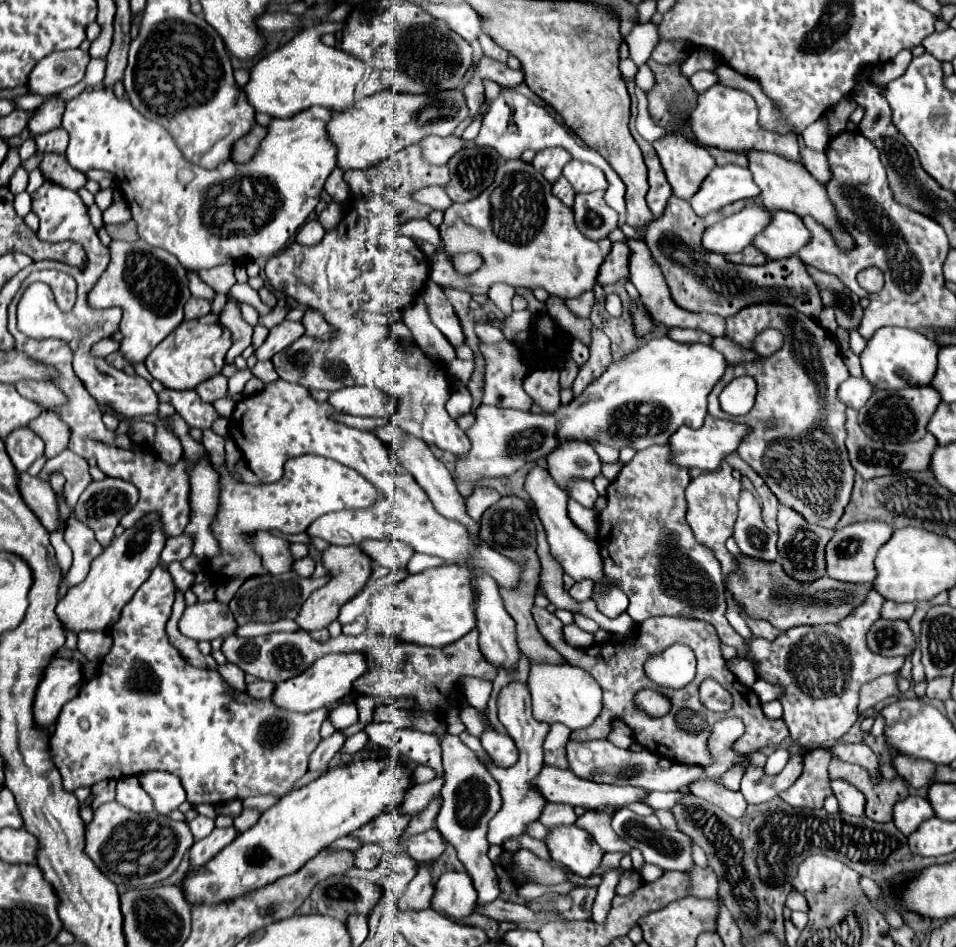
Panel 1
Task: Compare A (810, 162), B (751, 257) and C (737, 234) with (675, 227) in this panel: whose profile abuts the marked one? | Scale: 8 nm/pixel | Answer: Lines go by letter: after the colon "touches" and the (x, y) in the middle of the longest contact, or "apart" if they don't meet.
A: apart
B: touches (743, 264)
C: touches (706, 248)

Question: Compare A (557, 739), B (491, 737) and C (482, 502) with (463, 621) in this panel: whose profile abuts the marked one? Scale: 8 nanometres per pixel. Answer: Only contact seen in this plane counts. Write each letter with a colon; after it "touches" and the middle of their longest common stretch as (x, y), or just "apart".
A: apart
B: apart
C: apart

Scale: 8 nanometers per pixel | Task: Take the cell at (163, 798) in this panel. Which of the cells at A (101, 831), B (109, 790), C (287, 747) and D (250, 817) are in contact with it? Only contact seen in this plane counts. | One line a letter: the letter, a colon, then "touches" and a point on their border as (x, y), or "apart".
A: touches (160, 812)
B: apart
C: touches (168, 772)
D: apart

